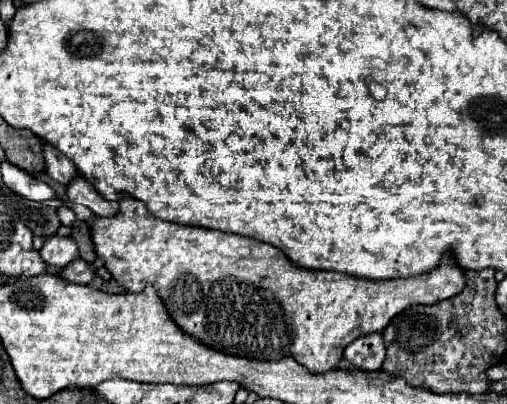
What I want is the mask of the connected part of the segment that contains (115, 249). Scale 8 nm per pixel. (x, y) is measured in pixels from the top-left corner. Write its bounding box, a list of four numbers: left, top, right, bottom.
[90,198,466,374]

